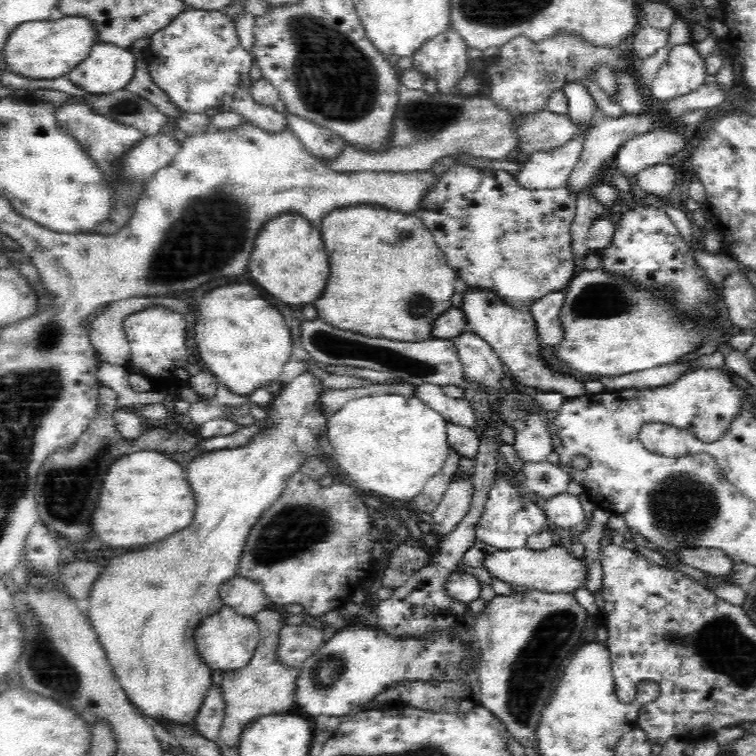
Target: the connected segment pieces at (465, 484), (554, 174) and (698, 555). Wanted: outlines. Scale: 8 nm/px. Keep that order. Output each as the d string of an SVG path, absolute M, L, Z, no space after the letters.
M458 476L450 481L440 504L431 512L431 532L442 538L468 514L473 495L473 483L469 478Z
M585 136L568 140L552 150L536 150L522 161L517 179L528 189L564 187L582 156Z
M680 547L678 559L684 565L693 566L703 573L714 577L722 577L730 582L734 562L719 548Z

